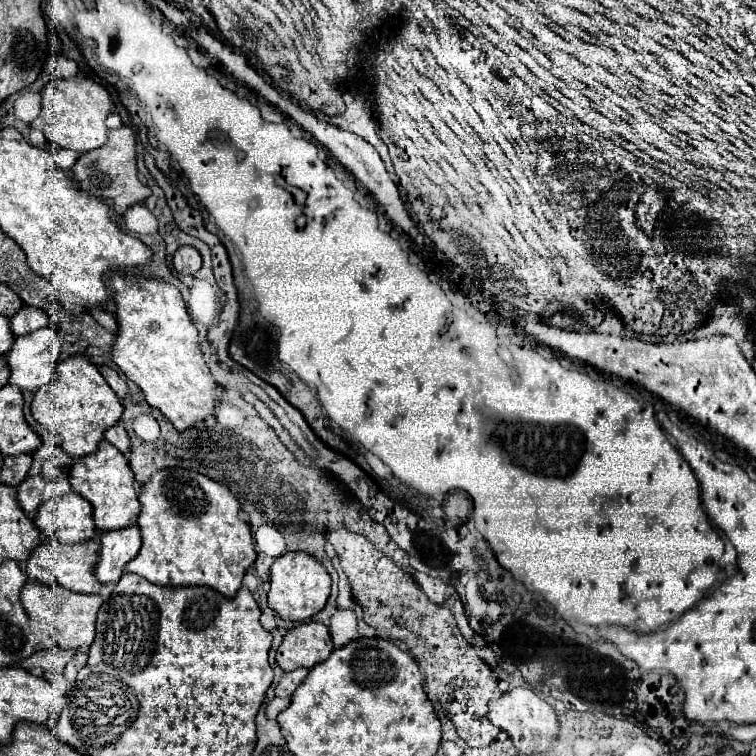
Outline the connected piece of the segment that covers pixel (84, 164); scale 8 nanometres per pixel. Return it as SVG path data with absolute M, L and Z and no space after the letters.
M119 127L109 129L109 139L103 147L93 149L89 153L83 153L77 163L73 165L75 179L79 181L79 187L95 197L109 199L113 203L113 211L117 215L123 215L129 205L135 205L139 201L145 201L151 195L151 189L143 185L137 177L137 165L135 165L135 133L131 127Z

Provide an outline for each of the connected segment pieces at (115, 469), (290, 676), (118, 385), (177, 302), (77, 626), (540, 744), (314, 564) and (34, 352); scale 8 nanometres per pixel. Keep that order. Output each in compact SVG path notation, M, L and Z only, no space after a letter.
M105 439L99 443L95 453L85 455L71 465L69 483L71 483L73 491L77 491L81 497L85 497L91 503L95 525L101 533L127 527L129 523L133 523L137 519L137 515L141 511L141 503L137 499L137 489L133 487L135 477L133 477L127 457Z
M295 669L295 671L285 673L281 683L275 687L275 695L277 697L291 697L295 693L295 689L303 683L307 673L309 673L309 669Z
M99 367L99 369L101 369L101 375L107 379L107 383L111 385L111 389L117 393L117 397L121 401L125 401L129 397L129 387L127 387L125 379L115 369L111 369L111 367Z
M115 273L109 279L109 285L113 289L113 301L115 301L115 319L117 319L117 333L111 345L111 357L115 365L141 387L145 393L145 399L151 407L159 409L177 431L185 431L193 427L197 421L203 421L205 417L213 415L215 399L217 399L217 383L203 359L199 339L197 339L197 327L193 325L185 301L181 297L181 291L173 287L171 283L155 281L155 279L141 279L141 281L125 281L119 273Z
M27 581L27 585L21 591L21 603L25 611L31 615L31 621L39 625L45 633L49 633L49 639L57 643L61 649L79 649L89 647L93 643L95 619L99 607L103 605L103 599L99 595L83 595L65 587L49 587L45 583Z
M517 687L513 691L503 693L499 699L493 699L489 703L489 721L499 729L503 729L511 737L515 747L525 755L547 753L547 749L553 745L553 741L559 735L559 721L555 709L545 699L535 695L531 689L523 687Z
M305 551L285 553L279 559L275 559L275 563L271 565L269 583L271 583L271 589L267 593L269 607L281 619L293 621L293 623L307 621L313 615L317 615L325 607L327 597L331 593L331 575L311 553L305 553Z
M41 327L37 331L31 331L29 335L15 337L11 351L5 353L7 365L11 369L9 383L17 385L21 391L37 391L39 387L55 379L59 355L61 355L61 337L53 327Z

